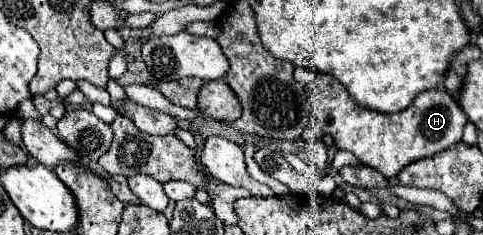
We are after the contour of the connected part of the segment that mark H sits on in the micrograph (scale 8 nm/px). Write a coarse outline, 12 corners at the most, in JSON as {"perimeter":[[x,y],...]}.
{"perimeter":[[329,76],[321,130],[387,178],[459,142],[445,90],[397,114],[361,108]]}

